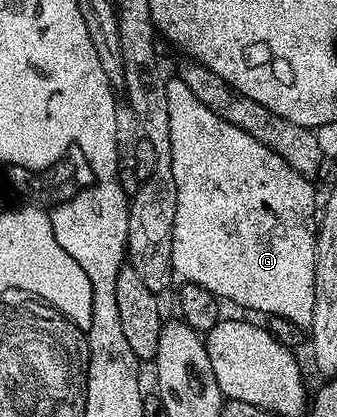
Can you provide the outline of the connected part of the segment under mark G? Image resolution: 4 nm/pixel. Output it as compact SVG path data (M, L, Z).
M179 78L167 81L170 109L170 139L174 179L177 182L177 209L173 224L173 270L175 279L210 290L221 301L241 304L264 312L265 317L281 316L308 330L314 318L316 277L316 234L318 200L307 175L294 170L258 138L230 126L214 110L198 102Z

